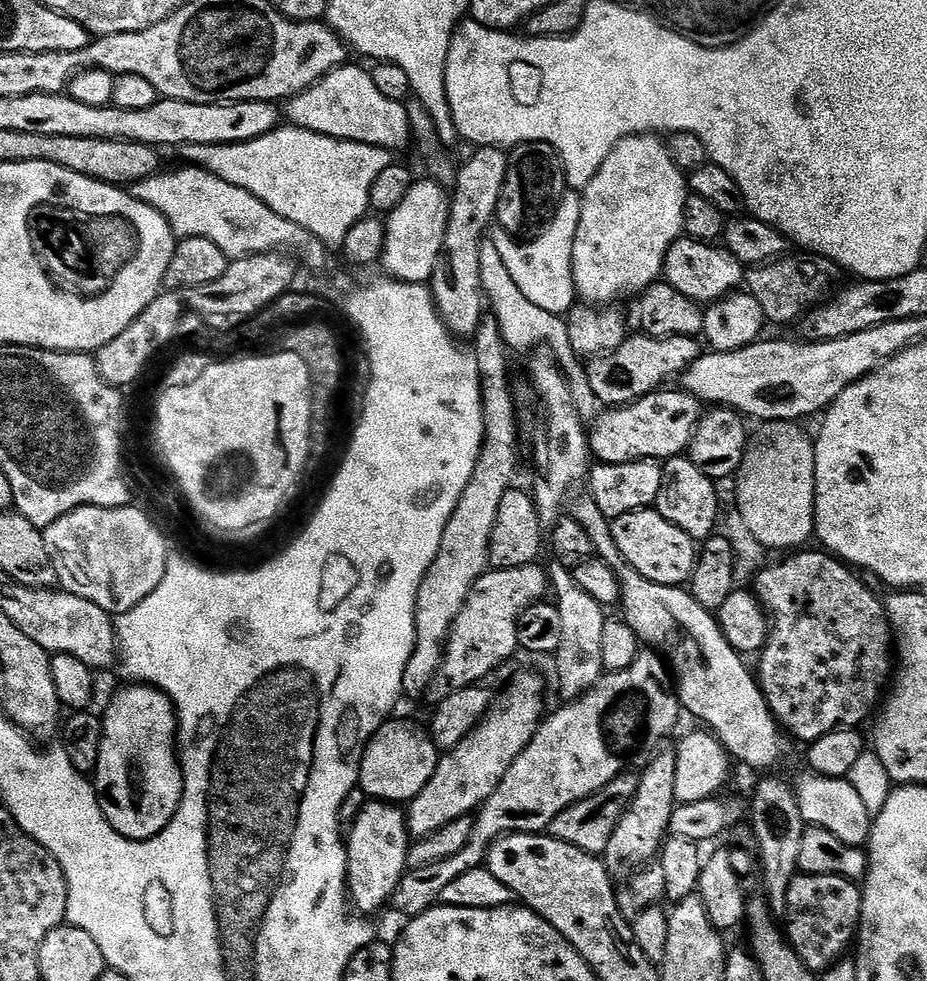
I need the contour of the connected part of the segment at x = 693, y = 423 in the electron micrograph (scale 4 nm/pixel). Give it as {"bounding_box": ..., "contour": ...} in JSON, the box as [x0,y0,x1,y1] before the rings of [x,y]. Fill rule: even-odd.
{"bounding_box":[588,390,702,464],"contour":[[[657,390],[638,398],[633,404],[609,407],[590,425],[588,447],[601,464],[631,460],[670,460],[687,453],[688,443],[702,415],[701,401],[683,390]]]}

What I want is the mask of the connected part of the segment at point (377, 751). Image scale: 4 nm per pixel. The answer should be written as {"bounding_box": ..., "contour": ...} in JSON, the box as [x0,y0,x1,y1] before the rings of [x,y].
{"bounding_box":[358,718,438,806],"contour":[[[392,718],[385,722],[372,735],[372,741],[364,747],[360,758],[360,782],[358,787],[362,789],[365,797],[371,798],[373,801],[400,806],[405,802],[411,802],[420,793],[422,786],[426,786],[426,782],[430,782],[430,778],[436,769],[438,749],[435,742],[432,741],[431,735],[425,729],[423,732],[418,725],[411,724],[408,720],[396,719]]]}

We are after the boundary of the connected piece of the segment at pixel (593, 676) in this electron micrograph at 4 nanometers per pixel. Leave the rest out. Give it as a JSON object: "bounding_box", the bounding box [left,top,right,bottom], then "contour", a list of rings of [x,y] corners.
{"bounding_box":[546,562,606,700],"contour":[[[552,562],[552,565],[547,565],[546,571],[551,595],[556,595],[554,603],[558,619],[562,622],[562,642],[558,642],[558,650],[554,654],[556,676],[560,679],[563,699],[576,700],[595,686],[605,673],[602,662],[602,626],[606,619],[606,608],[605,605],[594,602],[594,598],[590,598],[590,594],[578,586],[573,569]]]}

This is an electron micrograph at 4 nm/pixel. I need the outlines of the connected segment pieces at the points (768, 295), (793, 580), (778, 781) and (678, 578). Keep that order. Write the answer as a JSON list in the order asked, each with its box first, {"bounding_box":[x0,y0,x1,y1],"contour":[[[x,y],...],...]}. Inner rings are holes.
[{"bounding_box":[744,254,842,325],"contour":[[[785,254],[769,264],[749,267],[744,274],[746,291],[762,305],[765,321],[795,325],[813,306],[821,303],[824,291],[842,277],[842,270],[832,260],[815,254],[804,254],[799,260],[793,254]]]},{"bounding_box":[754,550,894,745],"contour":[[[796,550],[791,554],[785,555],[785,560],[780,560],[777,564],[772,564],[769,568],[764,568],[756,576],[756,588],[754,595],[759,600],[768,617],[768,640],[764,647],[758,653],[760,659],[760,672],[758,668],[758,683],[760,689],[764,692],[764,697],[768,703],[768,708],[776,717],[779,727],[785,733],[789,732],[792,736],[804,740],[805,745],[814,743],[818,738],[826,734],[835,732],[837,728],[855,728],[861,727],[860,723],[871,717],[877,711],[882,697],[890,684],[890,677],[894,672],[894,637],[892,635],[892,626],[888,623],[888,609],[883,599],[879,600],[862,581],[859,580],[857,573],[849,565],[841,562],[837,557],[829,554],[827,551],[806,552],[807,550]]]},{"bounding_box":[750,774,805,914],"contour":[[[768,774],[765,780],[756,784],[756,793],[750,800],[750,816],[752,812],[752,836],[756,839],[756,848],[760,851],[760,868],[764,871],[763,895],[773,913],[783,914],[786,910],[786,894],[790,891],[790,882],[800,872],[798,854],[802,847],[802,834],[805,822],[802,810],[798,806],[795,787],[787,784],[780,776]]]},{"bounding_box":[611,507,698,588],"contour":[[[655,507],[622,514],[622,518],[611,521],[611,526],[614,546],[618,546],[624,561],[634,566],[642,578],[671,588],[679,588],[691,581],[698,555],[698,542],[690,538],[686,530],[678,530],[674,522],[666,522],[666,518],[662,518]]]}]

